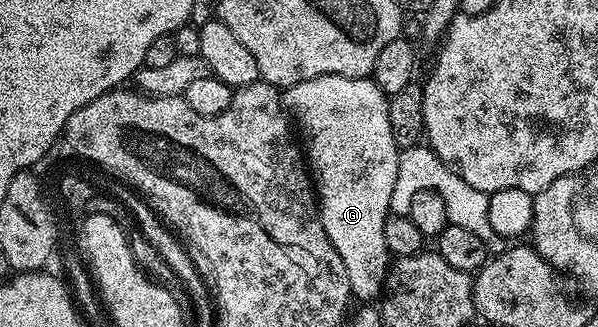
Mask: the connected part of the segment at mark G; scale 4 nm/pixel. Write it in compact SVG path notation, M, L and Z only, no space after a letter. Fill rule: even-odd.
M316 76L312 80L285 87L282 94L283 107L292 115L297 129L298 126L302 129L304 154L316 187L318 216L322 219L328 240L332 240L332 248L336 248L336 252L340 252L340 260L344 260L350 293L355 299L377 299L383 293L386 275L392 265L392 255L385 243L385 224L392 214L390 201L392 188L396 188L400 151L396 140L392 140L392 124L388 124L389 103L388 95L375 84L373 77Z

